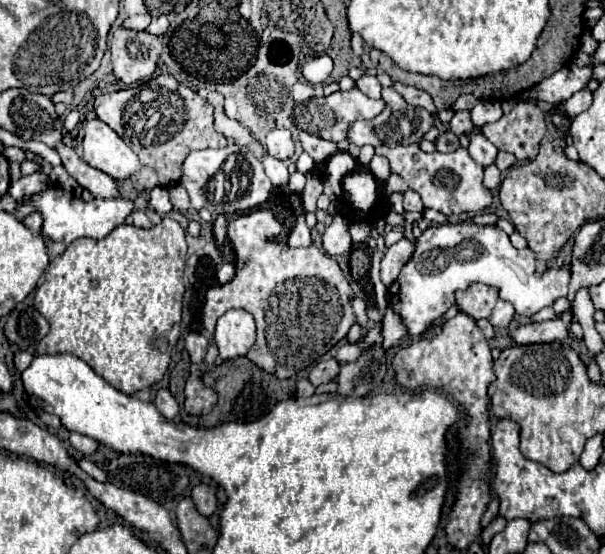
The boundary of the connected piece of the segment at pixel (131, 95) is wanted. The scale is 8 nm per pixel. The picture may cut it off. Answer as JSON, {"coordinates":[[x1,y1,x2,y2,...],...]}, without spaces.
{"coordinates":[[158,75,134,89,100,95,94,101,94,111,140,157,142,167,132,177,134,189,138,191,174,187,182,175,182,161,190,151,226,147,226,139,212,127,214,107,172,75]]}

